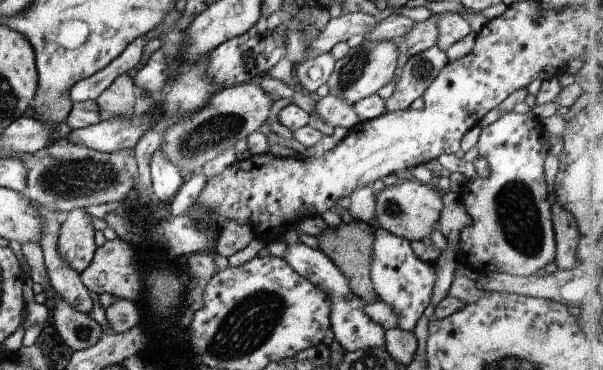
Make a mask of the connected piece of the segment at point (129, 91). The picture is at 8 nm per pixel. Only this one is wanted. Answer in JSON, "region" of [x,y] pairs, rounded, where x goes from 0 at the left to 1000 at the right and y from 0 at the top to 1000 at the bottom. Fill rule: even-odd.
{"region":[[[219,197],[202,200],[191,222],[167,251],[159,270],[166,297],[166,324],[187,316],[217,316],[227,270],[227,243],[219,219]]]}

